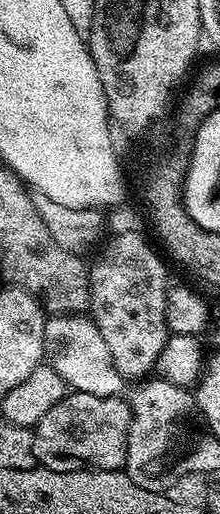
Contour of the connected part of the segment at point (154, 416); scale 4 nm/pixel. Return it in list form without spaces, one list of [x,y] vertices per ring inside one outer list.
[[[86,315],[48,317],[44,326],[44,342],[48,365],[59,372],[70,389],[93,396],[118,397],[124,393],[123,397],[133,414],[131,428],[128,429],[125,473],[139,488],[147,488],[156,494],[166,493],[170,489],[169,482],[157,475],[161,470],[160,462],[172,448],[173,437],[176,436],[181,421],[188,416],[189,406],[191,410],[194,405],[194,395],[186,387],[171,384],[159,376],[128,385],[127,392],[122,391],[125,379],[112,362],[111,352],[98,326]]]

